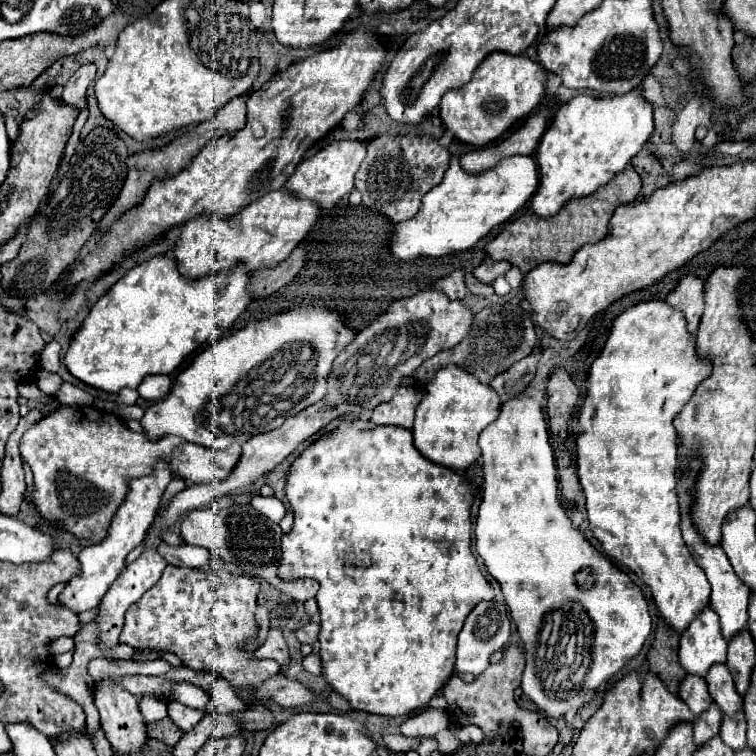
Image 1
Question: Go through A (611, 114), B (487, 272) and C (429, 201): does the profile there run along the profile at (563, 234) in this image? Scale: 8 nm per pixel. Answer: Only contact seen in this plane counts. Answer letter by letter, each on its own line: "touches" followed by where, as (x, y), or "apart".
A: touches (576, 197)
B: touches (500, 260)
C: touches (511, 217)

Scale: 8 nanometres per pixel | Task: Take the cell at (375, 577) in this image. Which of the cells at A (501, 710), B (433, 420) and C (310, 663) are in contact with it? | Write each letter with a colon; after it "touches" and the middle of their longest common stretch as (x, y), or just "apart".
A: touches (447, 682)
B: touches (431, 460)
C: touches (321, 663)

